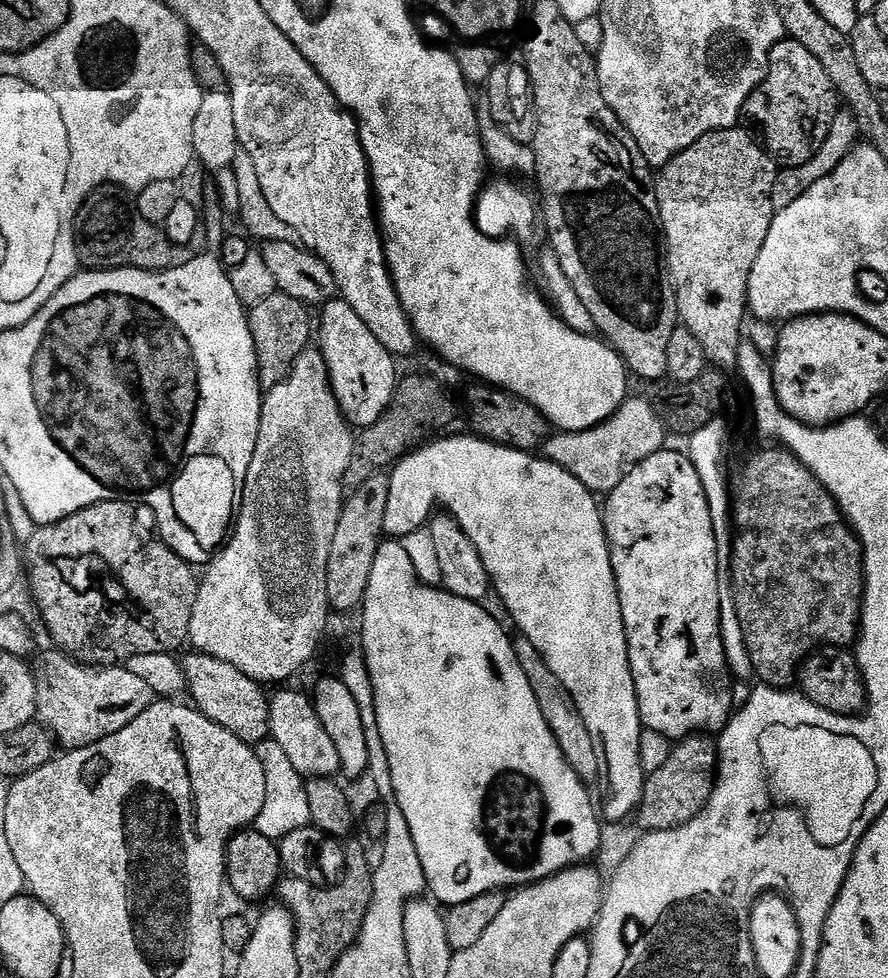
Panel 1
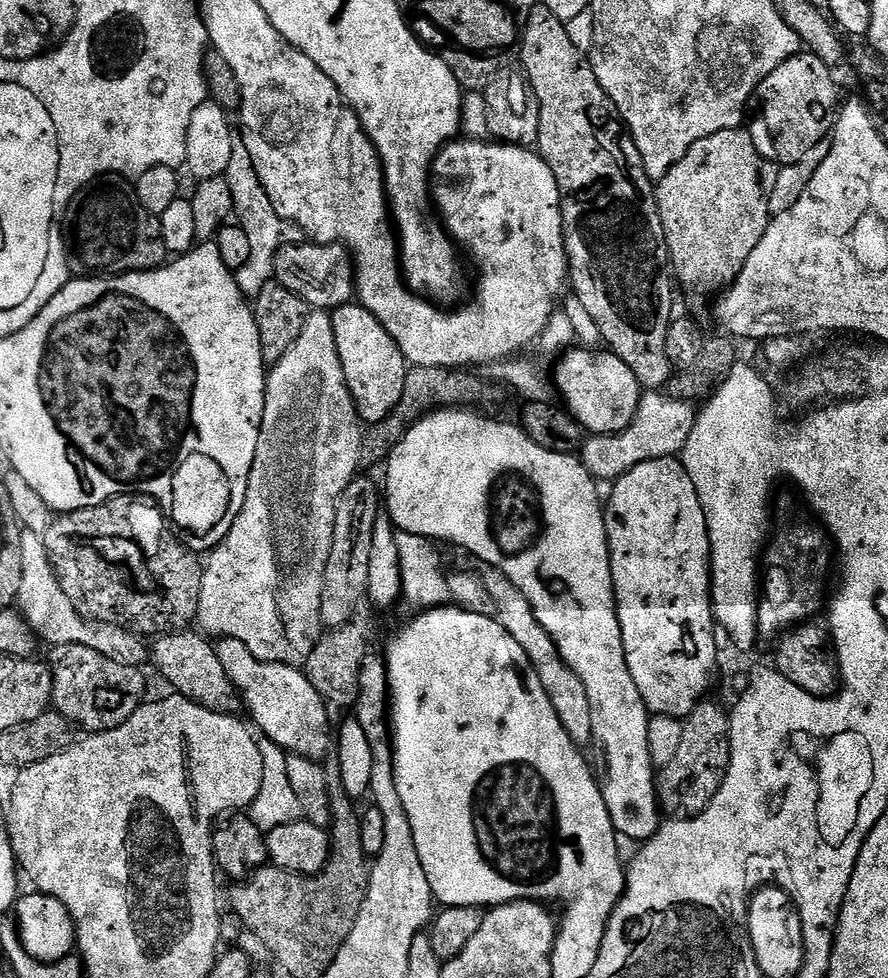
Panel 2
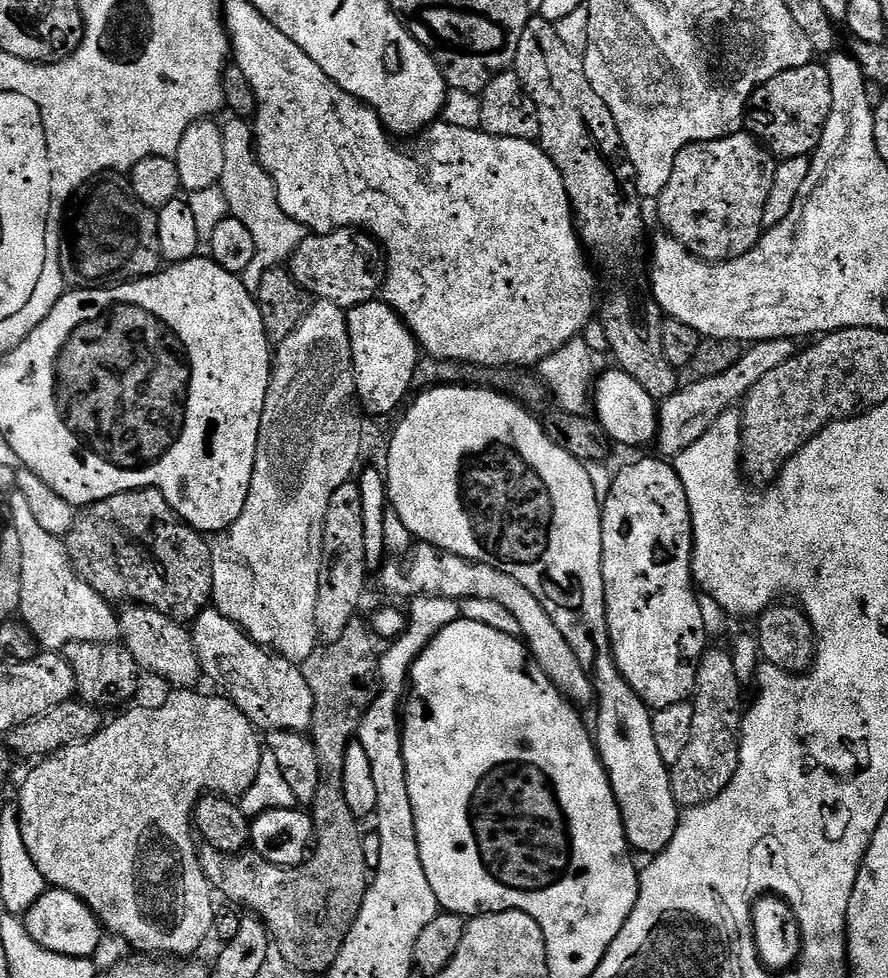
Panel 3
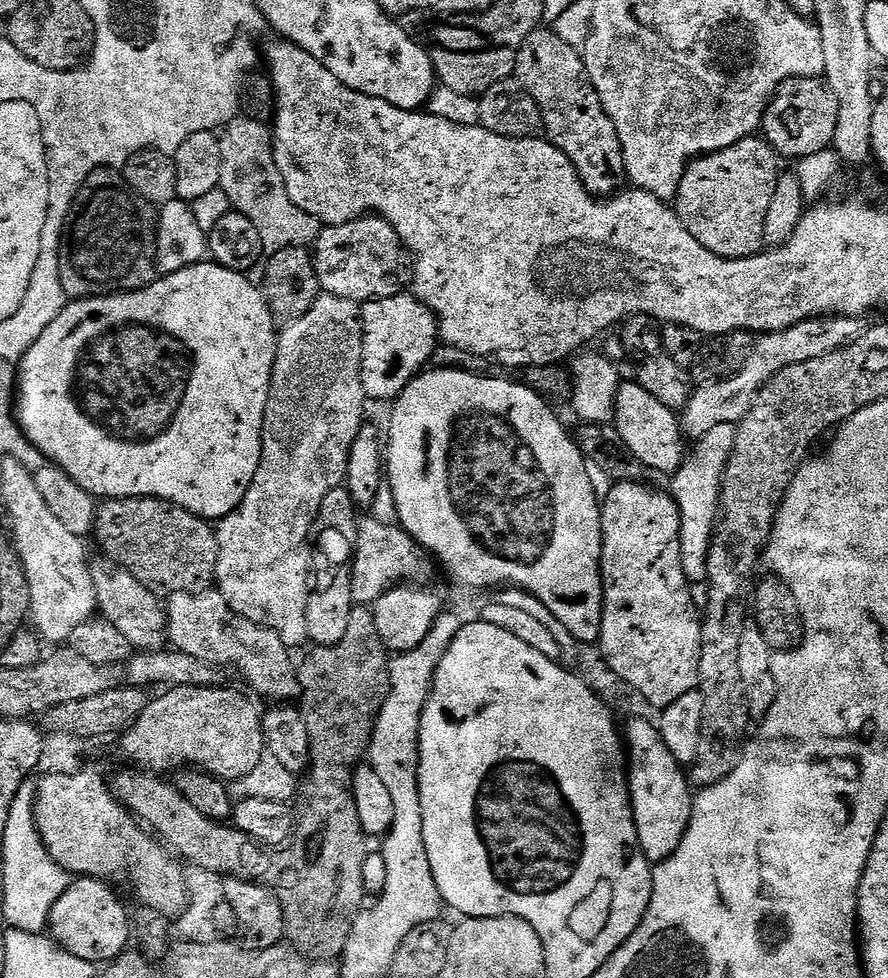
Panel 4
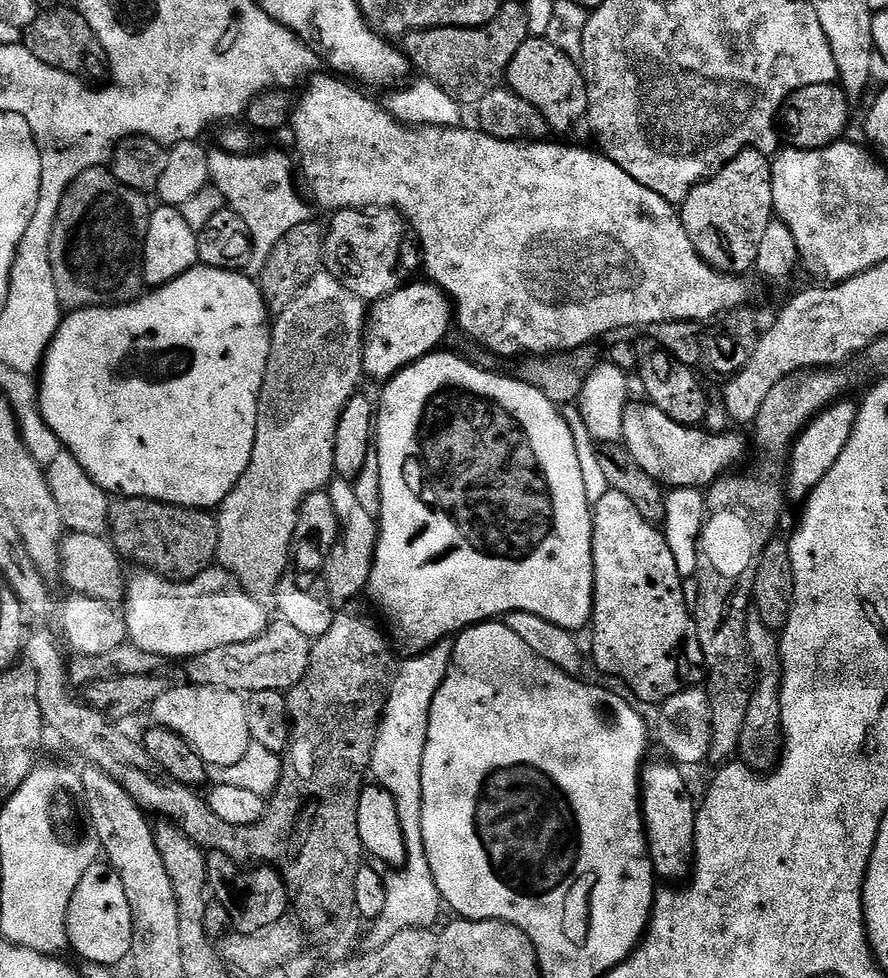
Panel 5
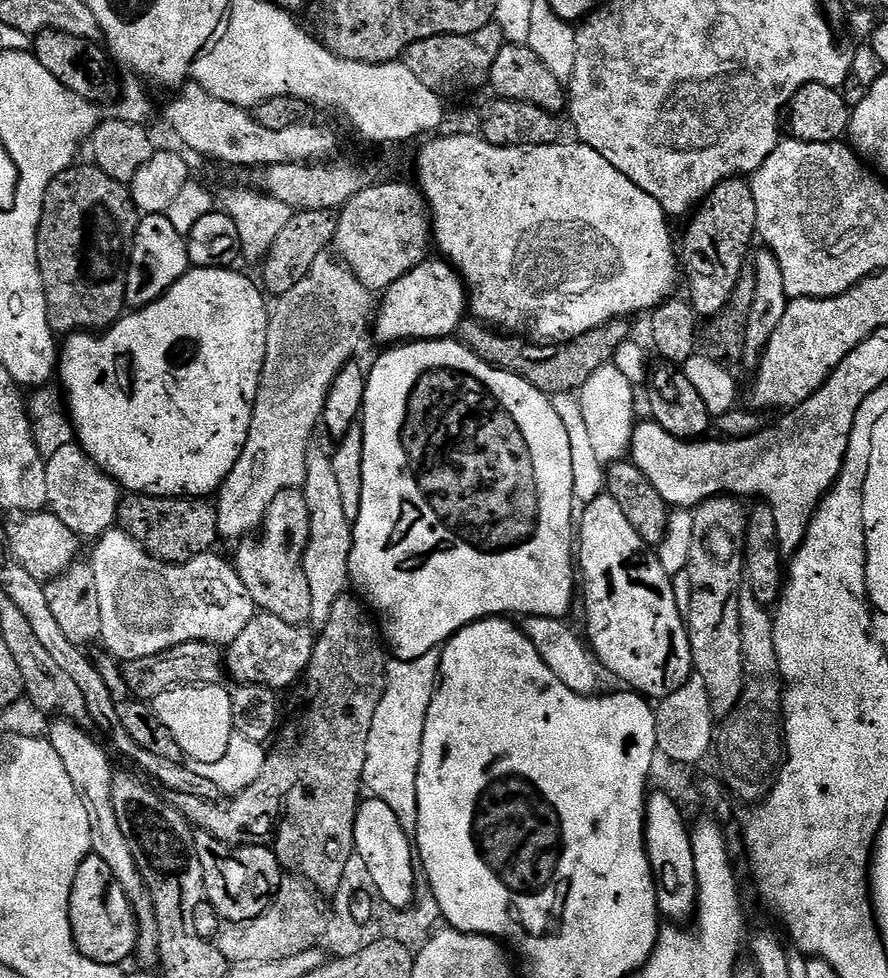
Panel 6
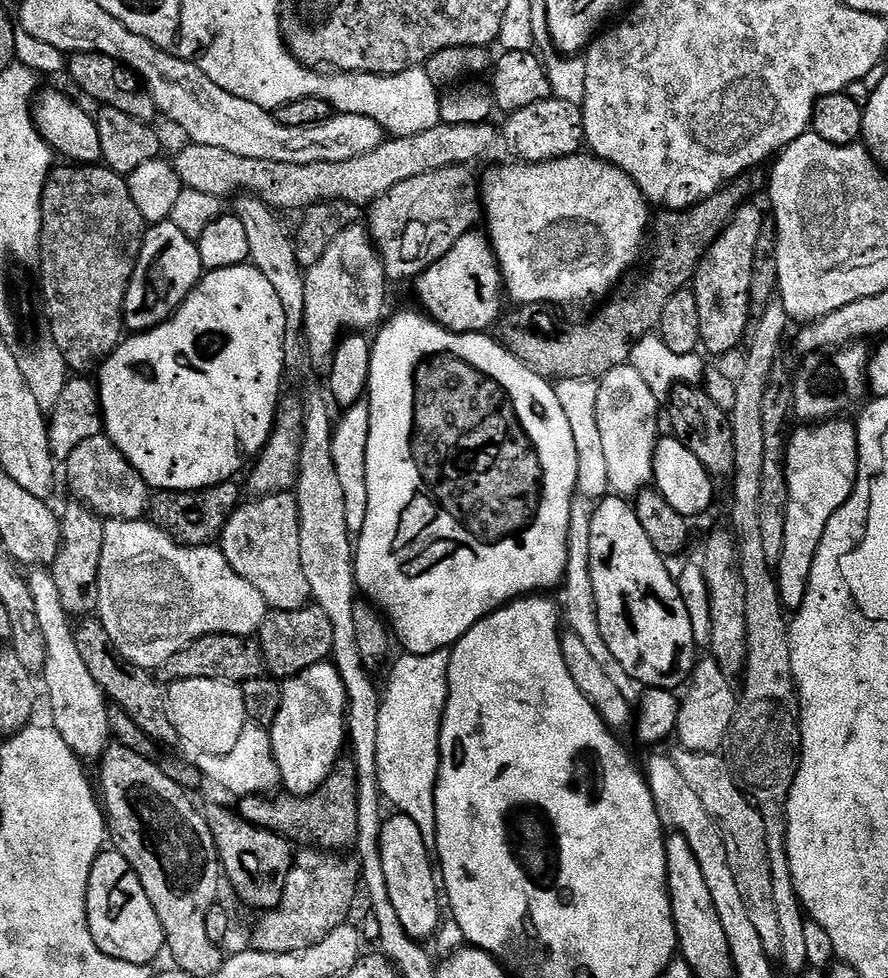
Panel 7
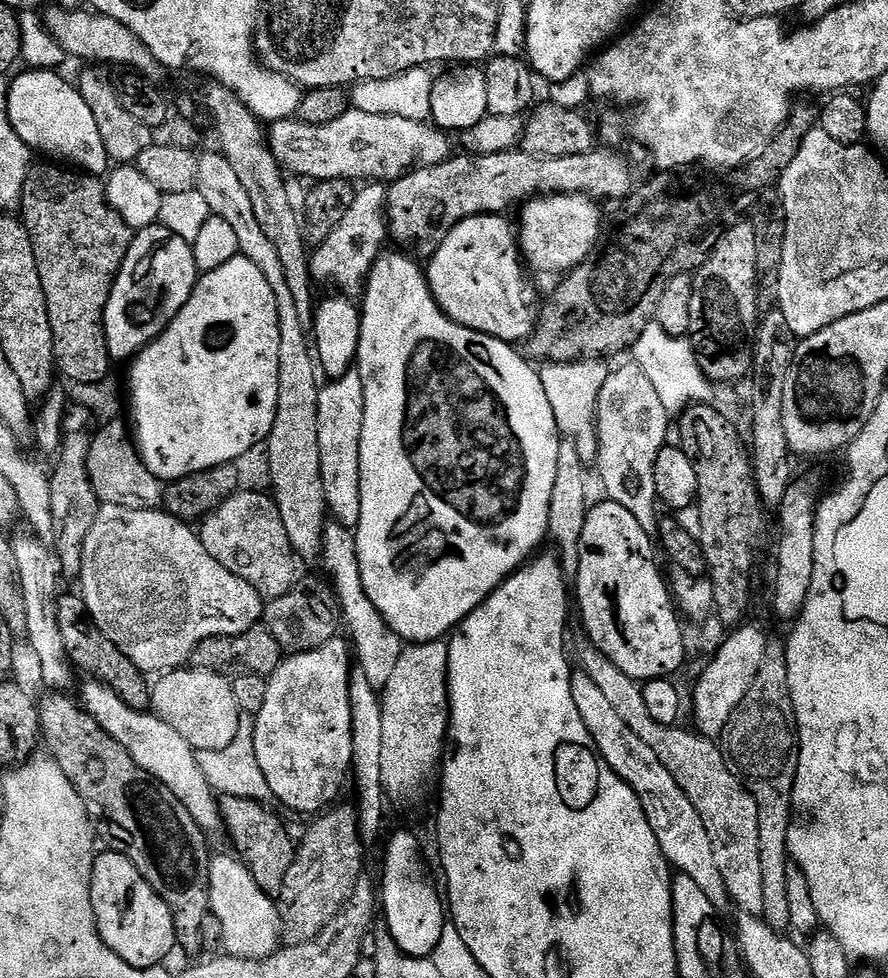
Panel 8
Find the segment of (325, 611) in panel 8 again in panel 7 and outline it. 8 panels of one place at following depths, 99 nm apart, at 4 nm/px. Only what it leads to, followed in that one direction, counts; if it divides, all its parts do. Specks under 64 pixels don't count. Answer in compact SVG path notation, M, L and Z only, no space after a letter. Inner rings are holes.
M315 606L298 608L286 612L269 611L268 616L262 622L258 633L260 649L264 651L264 663L267 671L273 677L286 681L292 676L302 674L302 670L310 670L310 666L323 664L331 657L334 646L334 626L330 626L330 618L325 612Z

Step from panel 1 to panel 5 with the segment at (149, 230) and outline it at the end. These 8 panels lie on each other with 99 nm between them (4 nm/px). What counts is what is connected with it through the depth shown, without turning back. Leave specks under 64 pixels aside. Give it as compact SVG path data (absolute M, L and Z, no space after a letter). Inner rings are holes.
M111 167L91 168L68 187L52 221L50 262L61 309L131 304L145 291L144 247L152 208L149 197L118 182Z

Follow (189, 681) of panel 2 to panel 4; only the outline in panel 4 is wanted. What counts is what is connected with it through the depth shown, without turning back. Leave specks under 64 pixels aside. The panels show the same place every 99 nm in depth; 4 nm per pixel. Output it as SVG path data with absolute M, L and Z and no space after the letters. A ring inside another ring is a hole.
M108 558L93 559L90 564L94 594L99 615L112 623L136 650L160 650L166 644L166 612L156 601L157 593L148 588L134 574Z

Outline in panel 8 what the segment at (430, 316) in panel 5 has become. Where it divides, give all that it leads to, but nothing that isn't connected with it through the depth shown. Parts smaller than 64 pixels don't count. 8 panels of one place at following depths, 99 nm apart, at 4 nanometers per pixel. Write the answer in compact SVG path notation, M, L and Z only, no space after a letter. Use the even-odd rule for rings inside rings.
M489 214L466 218L458 222L454 230L446 234L442 246L438 246L438 250L427 261L426 275L433 298L455 324L461 324L470 330L499 340L524 342L536 328L538 299L536 300L536 292L528 281L529 273L518 251L517 229L513 221L511 224L510 221L504 219L508 218L500 214Z

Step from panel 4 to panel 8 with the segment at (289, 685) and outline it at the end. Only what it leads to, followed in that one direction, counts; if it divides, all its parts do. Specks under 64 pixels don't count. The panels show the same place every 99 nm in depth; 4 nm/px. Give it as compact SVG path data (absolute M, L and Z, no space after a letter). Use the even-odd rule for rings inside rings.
M101 504L98 518L94 518L94 526L90 526L90 534L86 534L86 546L82 550L82 570L78 583L80 583L79 595L84 597L98 630L102 630L102 634L106 634L106 638L110 638L110 642L114 642L114 646L118 646L118 650L122 650L122 654L126 654L126 658L130 658L130 662L134 662L134 666L138 666L145 674L153 674L152 672L163 674L185 667L191 661L196 647L206 638L237 636L250 630L255 624L261 623L264 615L265 601L256 593L254 586L242 582L242 578L230 574L230 570L226 570L222 562L210 558L210 550L202 546L197 529L191 523L174 518L167 510L126 510L126 506Z

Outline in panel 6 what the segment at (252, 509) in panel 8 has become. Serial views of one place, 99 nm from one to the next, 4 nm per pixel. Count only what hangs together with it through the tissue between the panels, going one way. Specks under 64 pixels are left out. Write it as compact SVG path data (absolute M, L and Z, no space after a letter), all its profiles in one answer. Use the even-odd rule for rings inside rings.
M299 487L282 490L258 534L239 541L234 567L260 612L268 612L291 624L307 625L308 619L313 619L312 595L304 573L304 554L311 539L312 514L308 499Z

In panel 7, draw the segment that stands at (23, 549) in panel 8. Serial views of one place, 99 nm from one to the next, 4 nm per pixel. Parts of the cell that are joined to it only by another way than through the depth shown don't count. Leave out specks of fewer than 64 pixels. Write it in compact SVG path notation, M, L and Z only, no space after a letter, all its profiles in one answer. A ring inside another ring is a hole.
M34 568L27 573L26 579L34 600L32 609L46 638L42 677L44 676L44 684L48 687L48 704L52 707L51 727L55 728L58 734L62 734L62 742L66 742L66 746L70 746L70 750L76 753L81 761L95 761L103 756L110 746L112 732L107 720L109 701L98 682L94 682L90 670L86 670L82 654L78 654L74 624L68 611L62 606L58 585L54 583L51 571L48 568Z

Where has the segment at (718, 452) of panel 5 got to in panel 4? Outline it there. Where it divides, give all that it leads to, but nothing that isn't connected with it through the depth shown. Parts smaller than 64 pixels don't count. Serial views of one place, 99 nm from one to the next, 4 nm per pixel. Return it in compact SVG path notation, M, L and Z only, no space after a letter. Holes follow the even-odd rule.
M635 382L621 383L616 394L614 427L626 442L630 454L645 469L656 472L675 473L686 459L685 437L680 431L677 413L671 408L662 406L654 394L646 394L641 384Z

